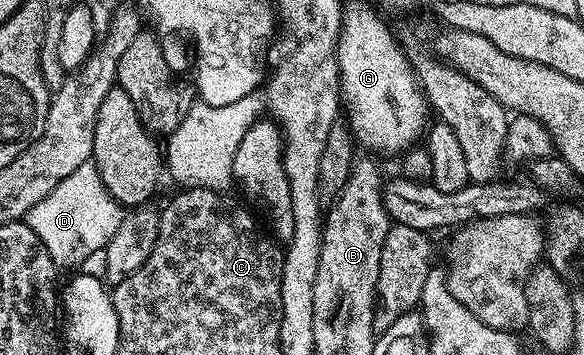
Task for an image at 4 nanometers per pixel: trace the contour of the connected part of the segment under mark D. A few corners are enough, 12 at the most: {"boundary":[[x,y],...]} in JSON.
{"boundary":[[93,161],[26,223],[55,267],[105,249],[125,213]]}

